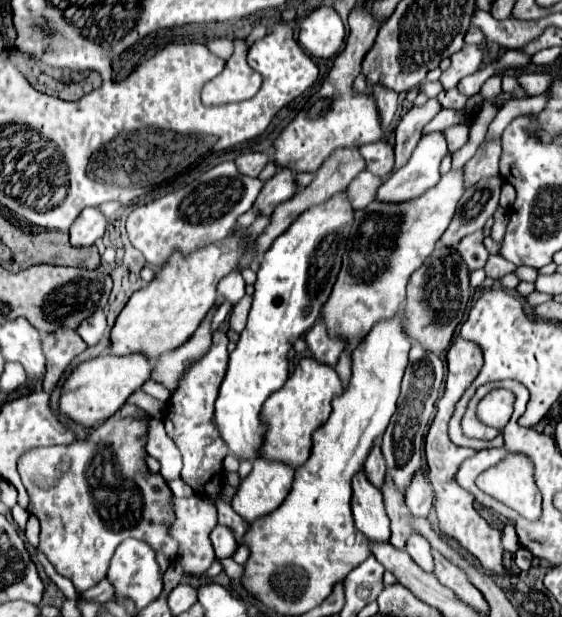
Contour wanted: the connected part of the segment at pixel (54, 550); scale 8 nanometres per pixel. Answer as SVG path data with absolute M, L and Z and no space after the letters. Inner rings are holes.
M110 417L108 421L98 425L86 441L78 441L70 447L34 447L18 459L20 479L30 495L28 513L40 519L40 527L44 525L44 529L40 531L38 549L48 557L48 561L62 577L74 583L78 593L88 591L106 577L116 547L128 537L140 537L150 547L154 547L162 571L166 571L168 565L176 559L178 543L174 543L174 539L170 539L168 535L170 507L166 507L166 495L172 493L160 473L154 475L146 469L144 445L146 419L136 421Z

